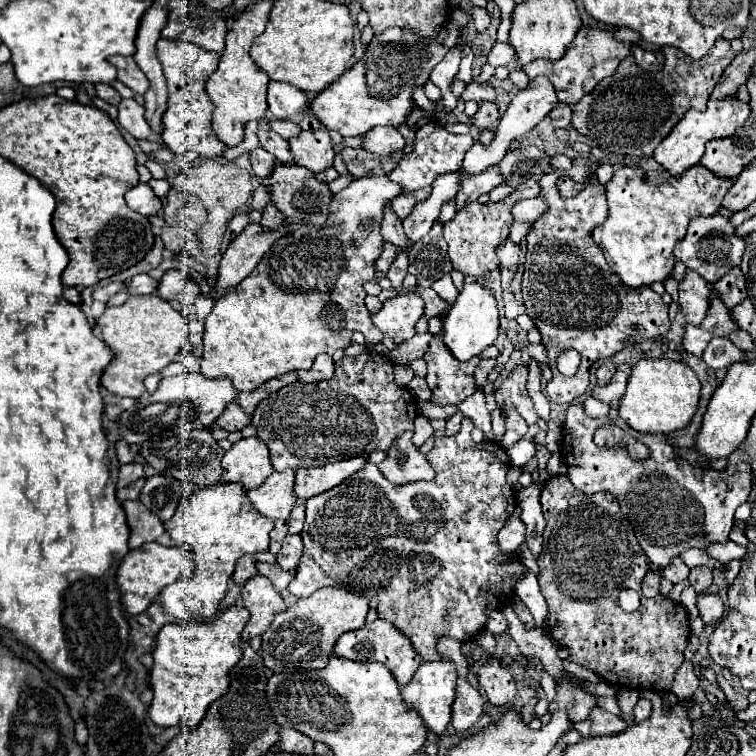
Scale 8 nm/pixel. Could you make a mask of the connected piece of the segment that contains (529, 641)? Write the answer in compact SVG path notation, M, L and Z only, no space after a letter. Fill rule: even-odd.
M508 606L503 609L503 614L508 622L508 634L516 644L520 646L520 652L524 656L536 656L542 660L546 672L552 678L558 678L560 672L564 670L560 658L558 658L558 648L554 646L554 642L550 642L542 630L526 630L524 624L518 619L513 609Z

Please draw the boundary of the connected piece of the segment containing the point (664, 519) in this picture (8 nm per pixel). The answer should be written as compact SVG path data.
M570 404L562 430L566 434L560 444L560 452L568 466L568 478L586 494L610 492L622 498L622 514L632 524L652 564L664 568L674 556L688 548L706 550L712 542L728 542L728 534L734 526L734 512L748 500L752 490L749 464L740 462L724 470L692 466L674 454L664 434L640 434L640 442L650 450L650 458L632 460L624 448L604 450L594 444L592 436L602 424L604 420L586 416L580 404Z

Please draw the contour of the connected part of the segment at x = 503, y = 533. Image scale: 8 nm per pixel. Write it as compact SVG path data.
M516 508L516 512L512 514L512 522L506 524L500 532L498 532L498 548L504 552L504 554L510 554L514 552L522 542L524 542L524 522L520 520L520 510Z

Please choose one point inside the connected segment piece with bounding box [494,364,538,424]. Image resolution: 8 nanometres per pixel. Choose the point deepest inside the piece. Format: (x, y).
(512, 393)

